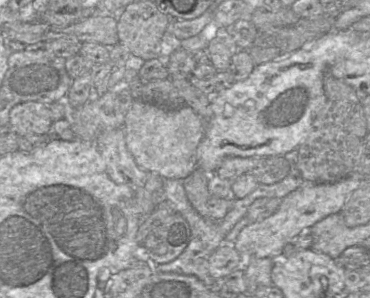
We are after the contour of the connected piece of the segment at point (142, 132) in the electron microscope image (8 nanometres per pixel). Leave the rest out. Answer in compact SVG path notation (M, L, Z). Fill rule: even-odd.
M134 100L125 113L123 131L127 149L140 168L163 179L176 180L183 180L197 169L196 150L203 137L204 120L189 106L168 110L147 100Z

